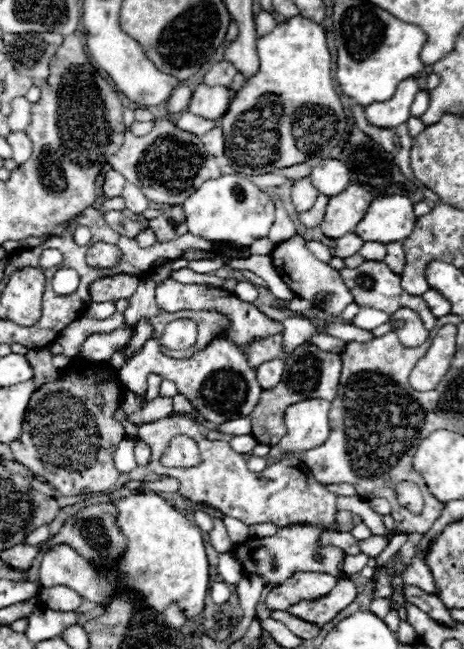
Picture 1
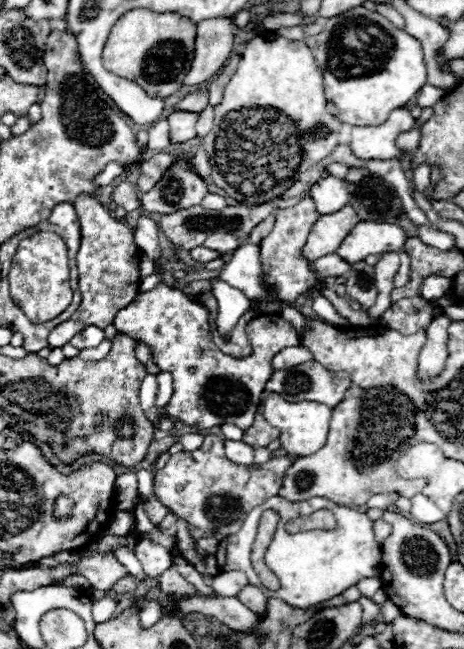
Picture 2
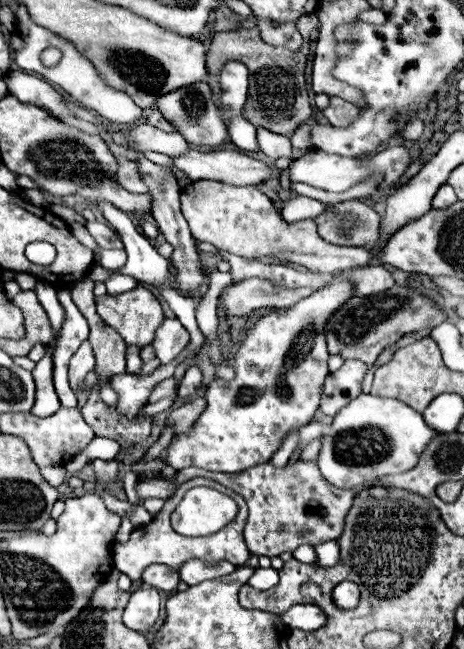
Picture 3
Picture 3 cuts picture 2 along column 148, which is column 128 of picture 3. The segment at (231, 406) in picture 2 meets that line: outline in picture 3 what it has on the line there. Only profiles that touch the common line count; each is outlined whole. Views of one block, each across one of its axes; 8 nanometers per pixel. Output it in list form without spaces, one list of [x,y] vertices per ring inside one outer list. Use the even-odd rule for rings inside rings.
[[[136,286],[134,290],[128,290],[128,292],[122,292],[122,294],[116,294],[116,296],[98,296],[94,298],[96,302],[96,310],[100,314],[100,318],[110,324],[112,328],[116,328],[116,332],[124,338],[124,342],[128,346],[136,346],[136,348],[144,348],[148,344],[152,344],[152,338],[154,338],[154,330],[158,328],[158,324],[162,324],[164,320],[164,312],[162,312],[162,306],[160,302],[156,300],[156,296],[142,288],[142,286]]]

